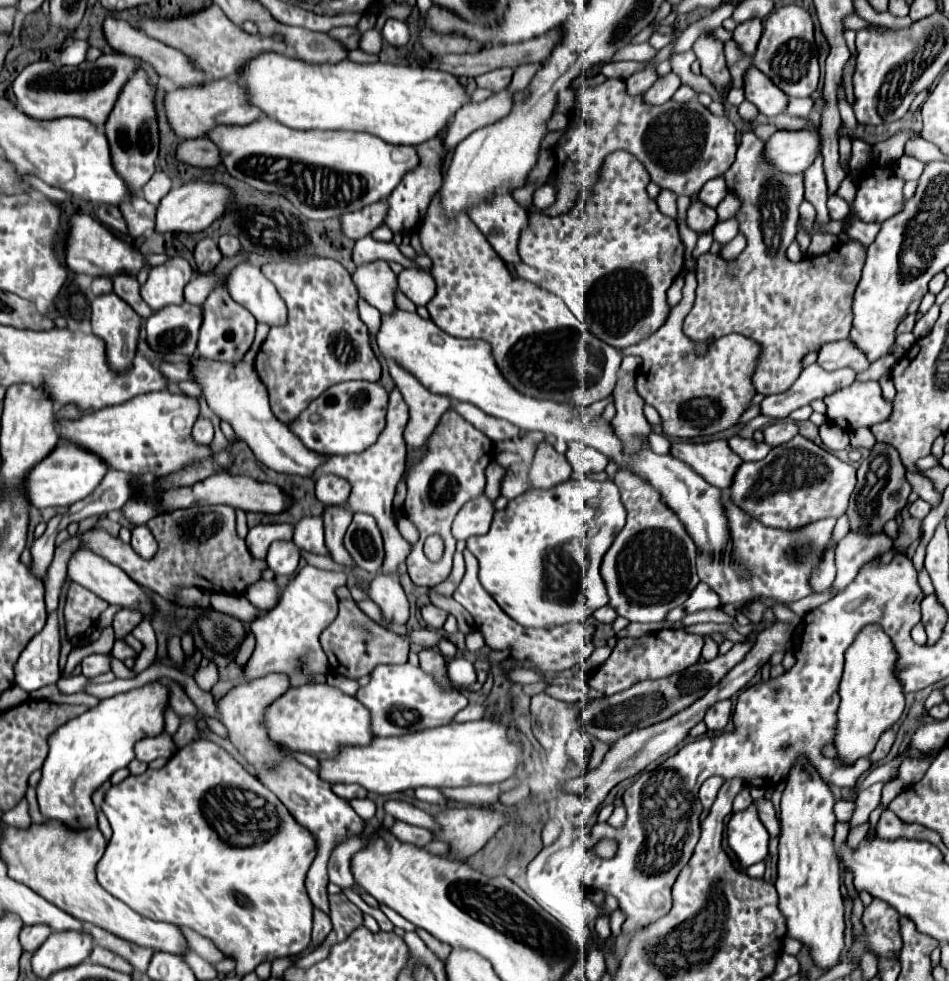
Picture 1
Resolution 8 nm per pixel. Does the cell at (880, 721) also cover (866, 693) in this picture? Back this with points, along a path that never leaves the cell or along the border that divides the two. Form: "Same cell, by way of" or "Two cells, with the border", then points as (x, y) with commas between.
Same cell, by way of (859, 711)

